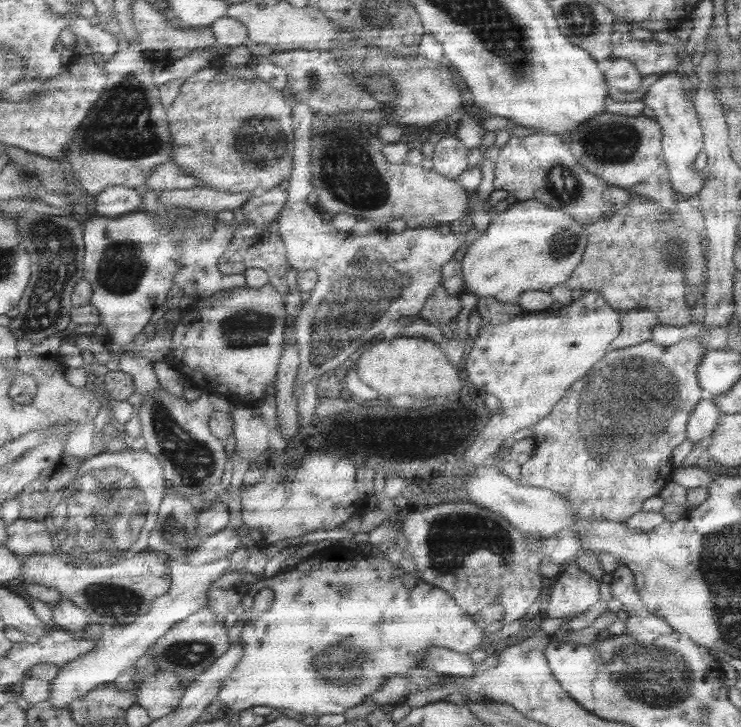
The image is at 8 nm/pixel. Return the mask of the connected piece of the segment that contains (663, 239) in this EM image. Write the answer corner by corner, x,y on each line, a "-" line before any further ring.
630,194
628,207
615,211
614,215
608,219
583,226
587,245
582,260
576,265
576,268
573,268
573,273
568,277
565,285
570,291
598,292
604,301
618,312
648,310
654,312
659,318
659,324
680,327
688,325
691,322
693,308
688,306
686,301
688,286
684,284
685,258
682,256
685,251
681,250
683,246
678,237
664,234
666,224
664,228
660,226
660,222
676,224
679,220
677,214
670,215
669,211
664,211
662,207
658,207
652,201

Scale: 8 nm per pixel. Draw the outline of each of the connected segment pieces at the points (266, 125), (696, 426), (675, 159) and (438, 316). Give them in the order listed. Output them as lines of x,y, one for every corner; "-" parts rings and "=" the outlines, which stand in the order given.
248,61
248,63
234,68
234,64
224,62
228,72
218,72
214,68
208,68
210,72
199,72
184,83
180,98
177,98
174,106
170,106
170,124
175,142
172,162
182,166
184,174
194,175
194,178
198,178
204,184
204,187
227,190
228,192
234,192
234,194
250,192
252,196
260,197
278,186
286,185
293,176
295,170
296,121
292,114
293,106
290,106
293,102
288,101
284,92
272,88
270,84
258,78
258,74
254,71
255,68
250,67
250,63
251,61
=
701,399
690,413
687,422
687,440
692,443
708,440
722,414
712,399
=
678,72
666,73
650,85
649,92
642,98
643,103
654,111
654,120
660,125
662,131
662,160
668,168
670,186
676,193
685,198
697,196
704,187
705,178
696,172
692,165
703,151
702,127
697,117
693,99
688,101
682,89
682,79
=
440,285
426,301
425,308
418,317
435,327
456,323
456,318
461,310
459,295
448,294

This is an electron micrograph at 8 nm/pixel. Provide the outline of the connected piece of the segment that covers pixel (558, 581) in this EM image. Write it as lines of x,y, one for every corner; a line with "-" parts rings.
572,562
564,572
553,579
550,594
543,605
541,615
550,618
566,618
565,621
567,621
584,614
590,606
594,607
594,604
600,602
599,584
599,580
592,578
586,572
580,570
577,564

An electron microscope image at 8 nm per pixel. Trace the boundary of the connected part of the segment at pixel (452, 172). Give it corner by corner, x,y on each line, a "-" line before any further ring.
441,133
434,138
433,171
445,178
457,180
469,169
469,147
456,136
444,136

